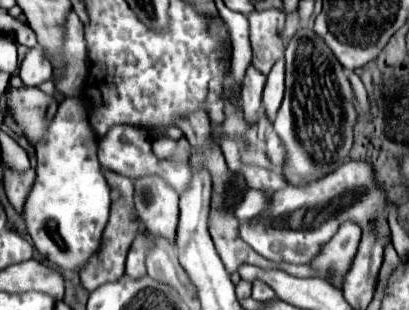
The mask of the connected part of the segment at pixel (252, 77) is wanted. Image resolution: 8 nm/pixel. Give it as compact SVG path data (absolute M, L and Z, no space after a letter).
M250 66L246 70L246 78L244 78L244 86L242 86L242 114L250 128L254 128L258 124L258 110L260 110L264 82L266 82L266 76L260 74L256 68Z

